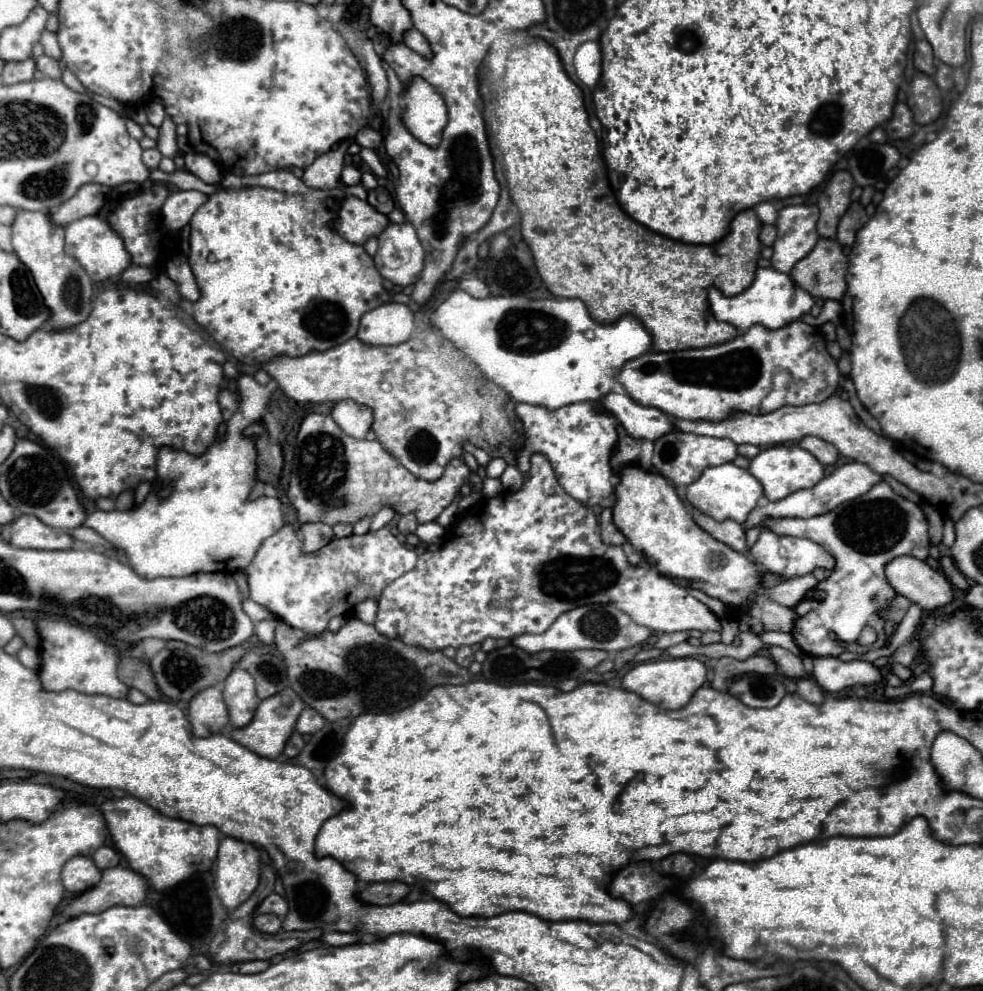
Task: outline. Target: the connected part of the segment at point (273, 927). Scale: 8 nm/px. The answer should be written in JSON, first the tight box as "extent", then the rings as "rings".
{"extent":[253,915,281,933],"rings":[[[255,915],[253,925],[261,933],[277,933],[281,929],[281,919],[277,915]]]}

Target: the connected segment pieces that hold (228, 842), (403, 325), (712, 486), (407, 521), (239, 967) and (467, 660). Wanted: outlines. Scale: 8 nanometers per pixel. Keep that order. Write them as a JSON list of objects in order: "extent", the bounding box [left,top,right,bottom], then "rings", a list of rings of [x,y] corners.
[{"extent":[215,837,261,909],"rings":[[[225,837],[219,843],[215,889],[227,909],[239,907],[257,889],[261,855],[251,843]]]},{"extent":[357,303,413,345],"rings":[[[383,303],[361,317],[357,339],[369,345],[397,345],[411,337],[413,311],[403,303]]]},{"extent":[685,463,763,523],"rings":[[[723,463],[717,467],[707,467],[703,471],[703,475],[687,487],[685,499],[691,507],[699,509],[701,513],[705,513],[717,521],[733,519],[737,523],[745,523],[747,515],[757,507],[757,501],[761,495],[763,495],[761,483],[757,483],[757,479],[747,469],[741,469],[733,463]]]},{"extent":[397,513,417,535],"rings":[[[409,513],[407,515],[403,515],[403,517],[399,519],[397,528],[404,535],[409,535],[412,534],[412,532],[415,532],[417,528],[417,521],[415,514]]]},{"extent":[231,961,269,973],"rings":[[[249,961],[249,963],[237,963],[231,967],[233,973],[261,973],[269,967],[269,961]]]},{"extent":[455,647,473,667],"rings":[[[459,647],[455,663],[461,665],[461,667],[469,667],[473,663],[473,651],[471,651],[471,647]]]}]

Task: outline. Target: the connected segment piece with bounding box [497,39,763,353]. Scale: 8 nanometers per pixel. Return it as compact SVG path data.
M533 39L529 45L525 45L523 49L517 49L509 55L509 61L507 61L507 71L505 71L505 79L503 79L503 85L501 89L497 91L497 117L501 121L501 127L499 127L499 149L505 149L503 151L503 165L505 165L505 171L507 171L507 181L509 181L509 195L513 199L513 203L517 205L519 213L521 213L521 233L523 233L523 239L527 241L531 253L533 253L533 261L535 261L535 267L541 275L541 281L545 283L545 287L555 295L555 297L573 297L573 299L581 299L585 303L585 307L589 309L589 315L597 321L597 323L603 323L603 325L609 325L609 323L615 323L619 321L623 315L633 315L637 317L645 329L651 333L653 337L653 343L651 343L651 349L653 351L659 351L659 353L671 353L671 351L683 351L683 349L695 349L695 347L709 347L709 345L719 345L719 343L727 343L731 341L735 335L737 335L737 329L729 323L723 323L723 321L717 321L709 309L709 303L707 303L707 291L711 287L719 289L723 295L739 295L743 293L755 279L755 271L757 271L757 261L759 261L759 253L761 253L761 241L759 241L759 233L761 233L761 221L757 219L757 215L753 213L753 209L747 209L747 211L741 211L733 223L731 223L731 233L719 241L717 245L687 245L687 243L679 243L679 241L673 241L669 237L663 237L663 235L657 235L655 231L649 231L647 227L641 227L641 223L629 219L629 215L625 215L625 211L621 211L621 205L617 203L615 199L615 193L613 189L609 187L609 179L607 179L607 167L605 167L605 161L599 153L599 147L597 147L597 139L595 139L595 133L593 129L589 127L589 117L587 117L587 111L583 107L583 93L581 89L567 77L567 73L563 71L563 63L557 55L557 51L545 43L543 39Z

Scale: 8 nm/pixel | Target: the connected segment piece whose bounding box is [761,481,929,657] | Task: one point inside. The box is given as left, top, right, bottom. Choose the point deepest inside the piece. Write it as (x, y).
(864, 535)

